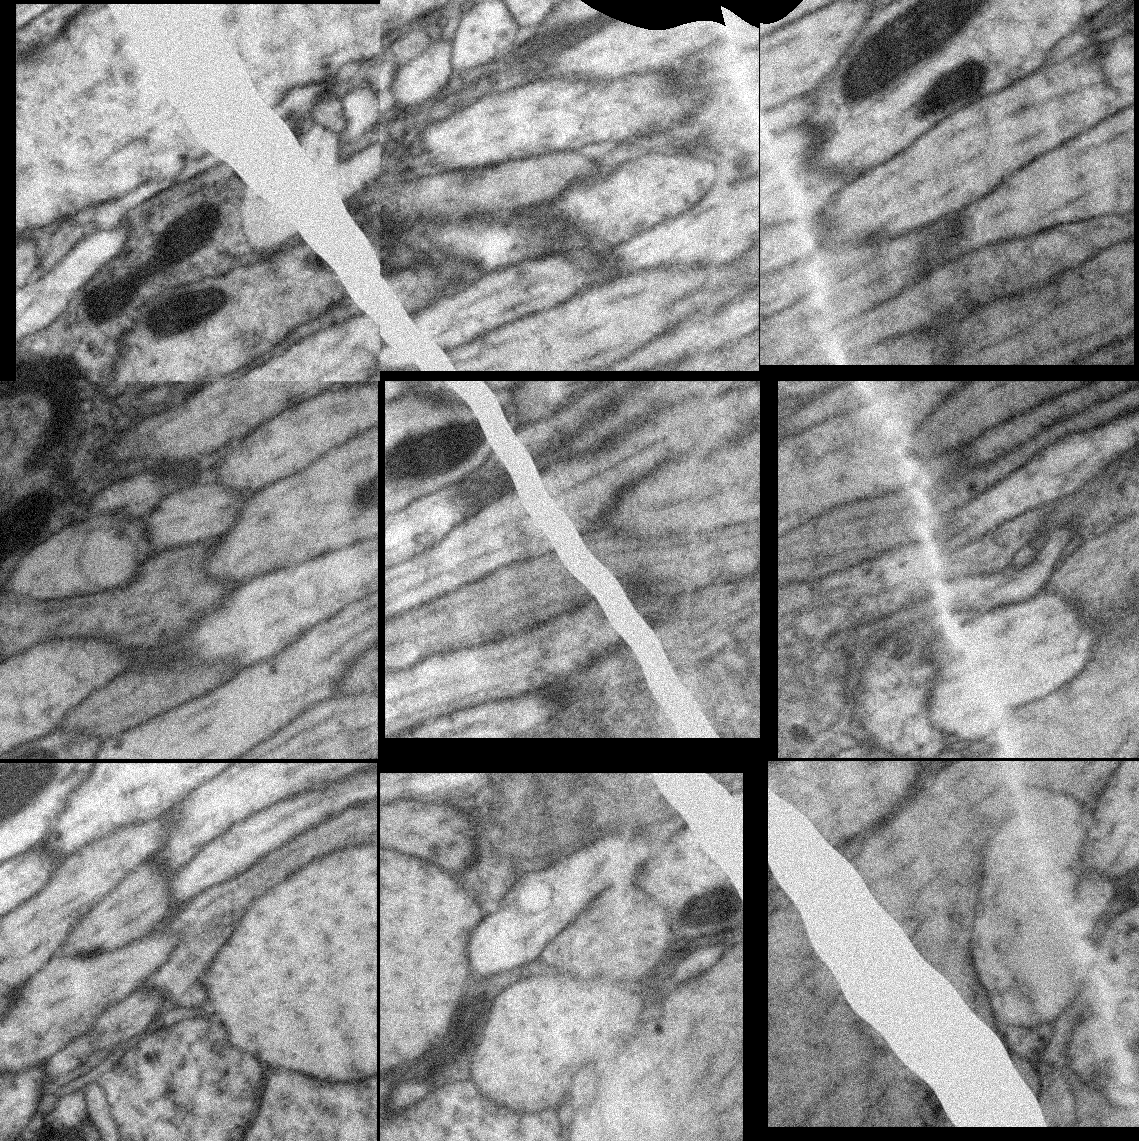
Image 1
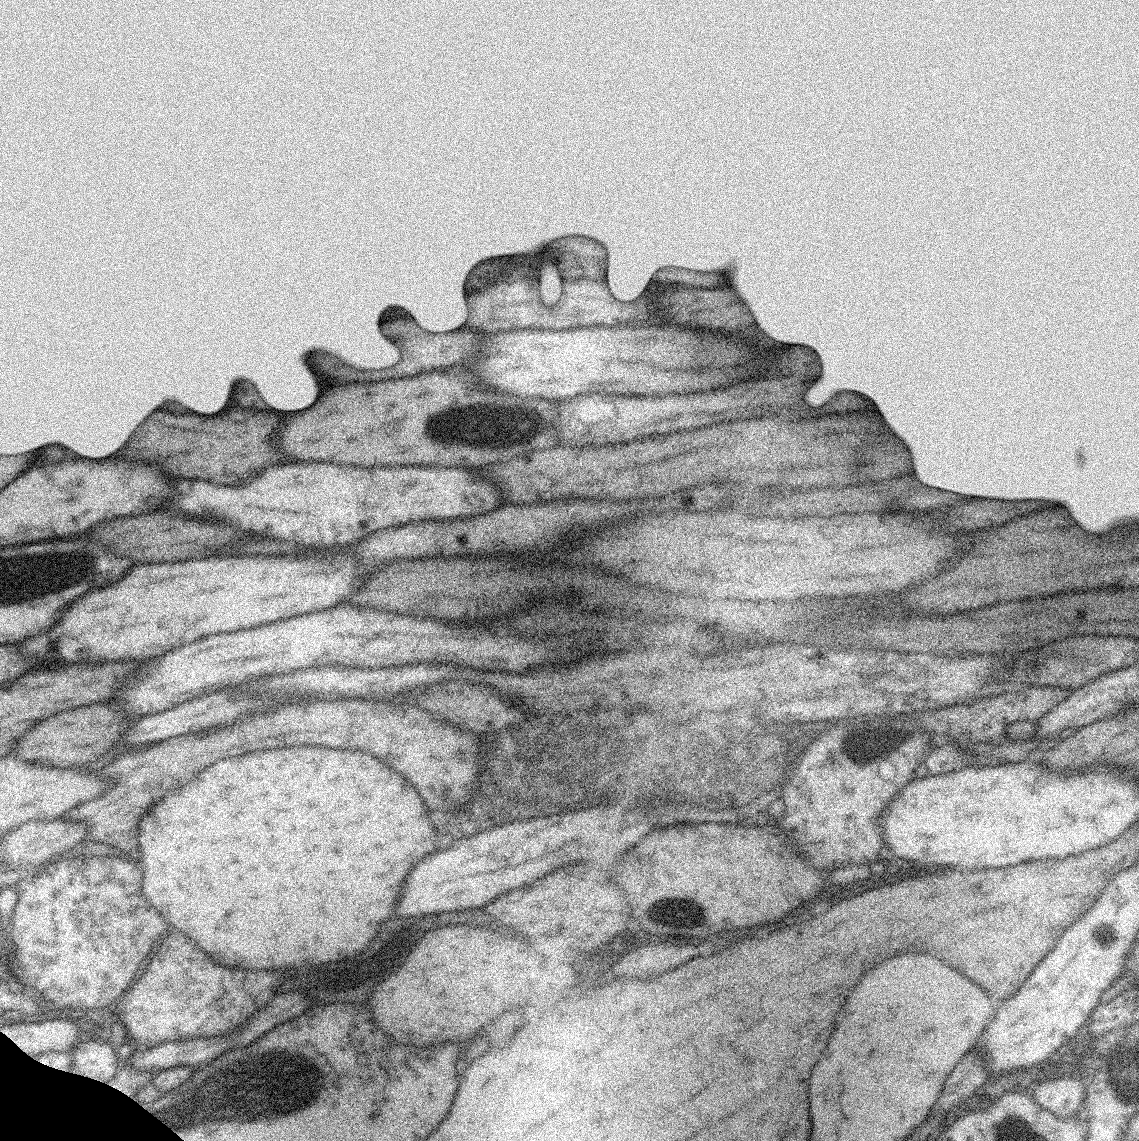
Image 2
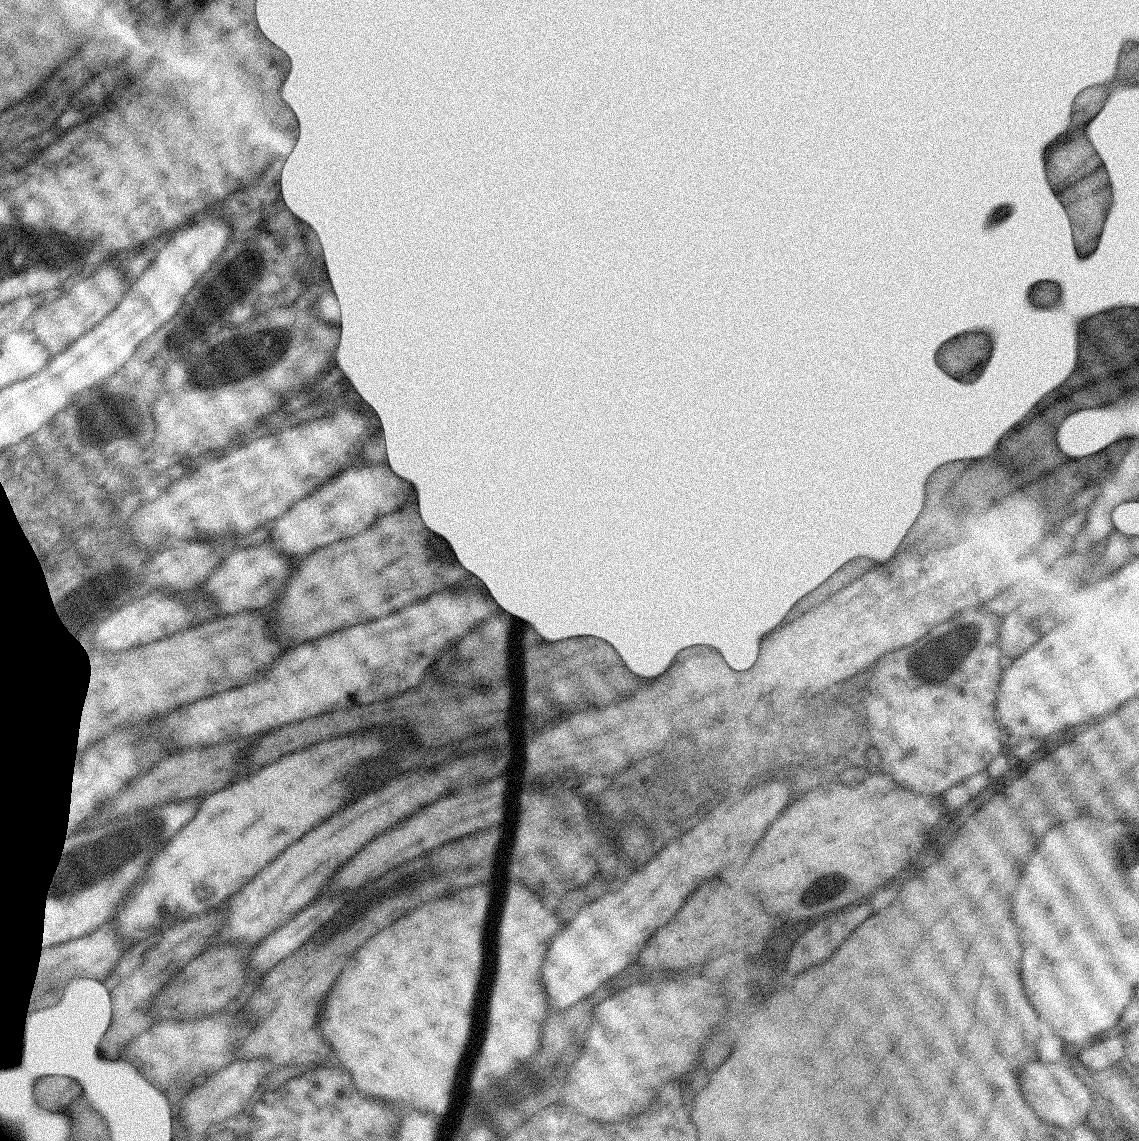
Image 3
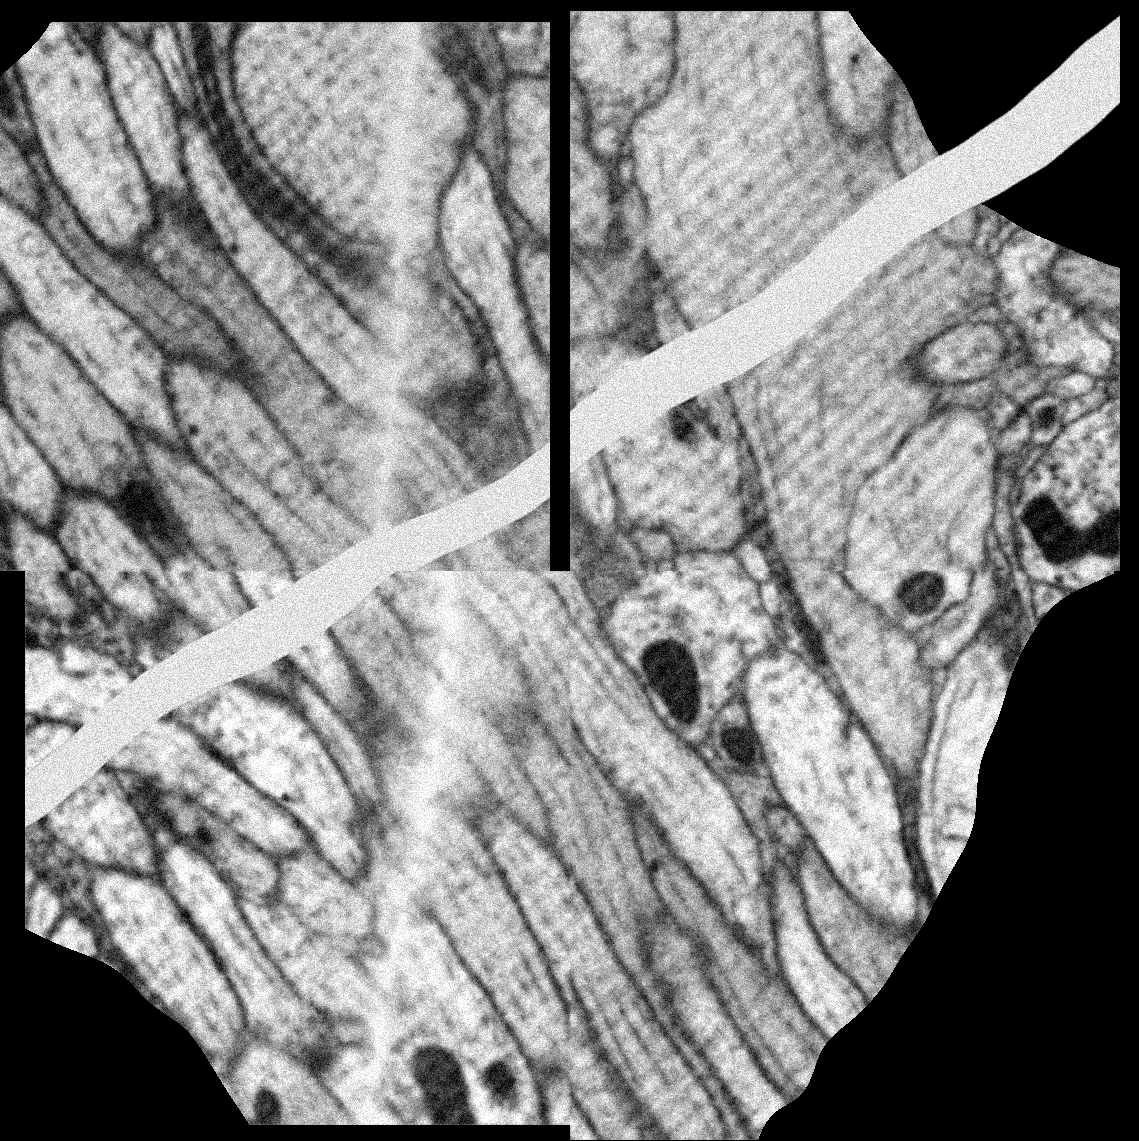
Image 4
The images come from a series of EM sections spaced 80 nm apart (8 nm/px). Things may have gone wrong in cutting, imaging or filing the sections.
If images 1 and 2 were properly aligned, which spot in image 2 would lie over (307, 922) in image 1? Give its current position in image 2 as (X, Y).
(264, 804)

